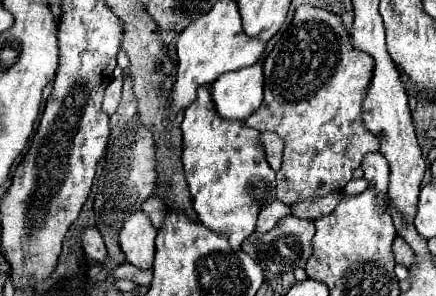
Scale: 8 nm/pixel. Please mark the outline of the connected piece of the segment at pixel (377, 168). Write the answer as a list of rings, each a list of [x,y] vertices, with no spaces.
[[[370,153],[368,157],[364,157],[362,169],[364,169],[364,179],[368,181],[370,187],[378,189],[380,193],[388,191],[390,167],[388,167],[388,161],[380,153]]]

